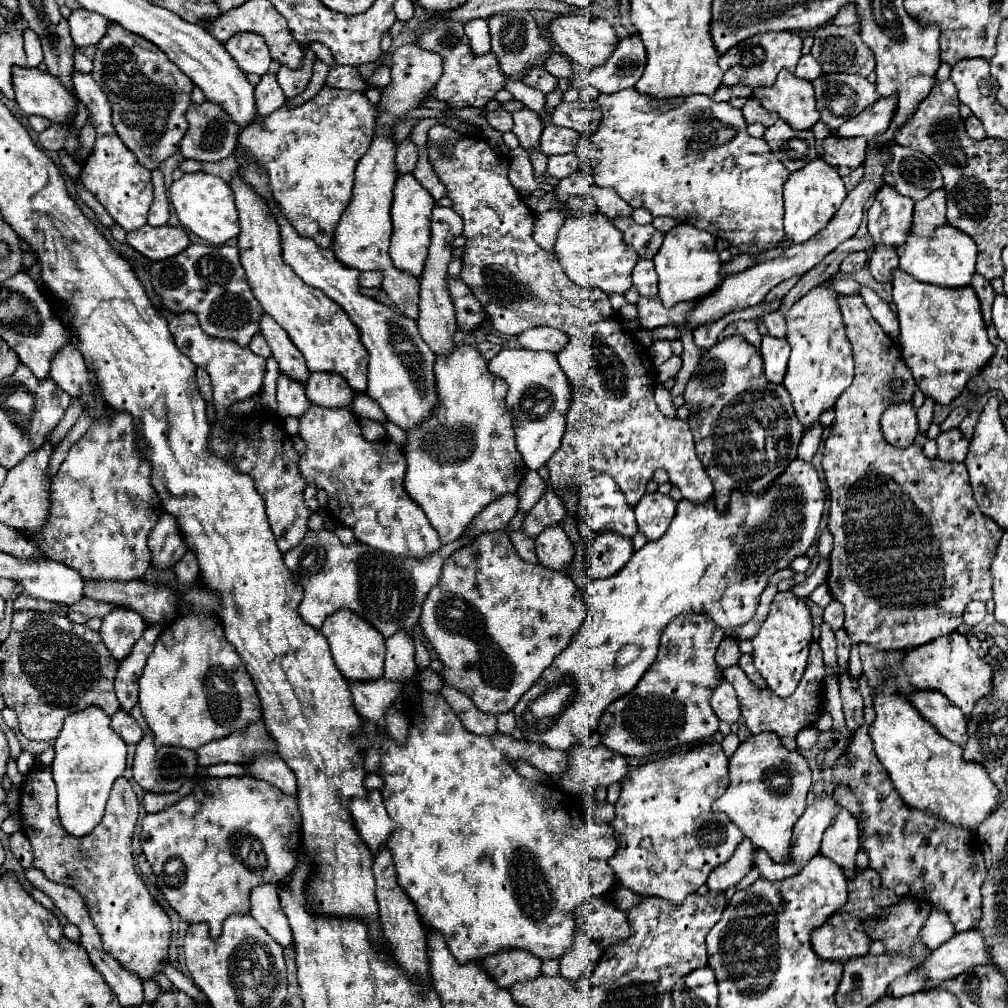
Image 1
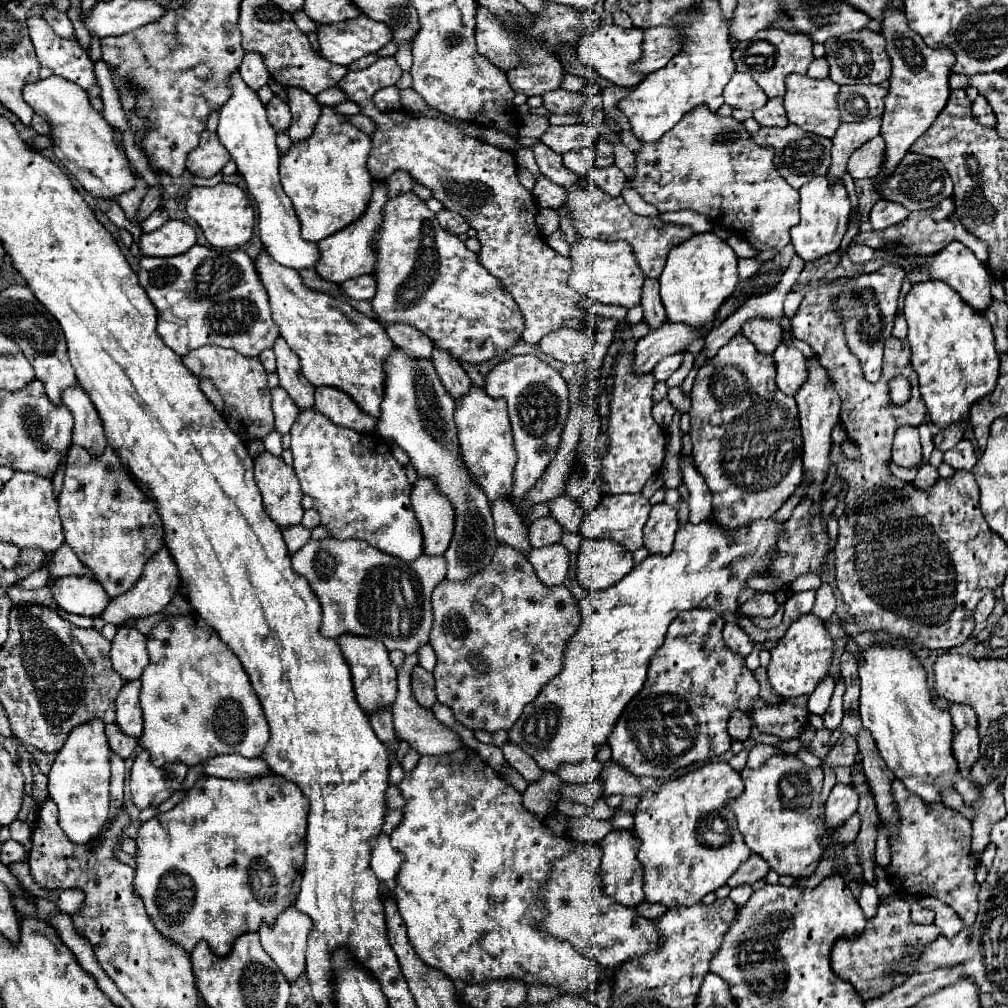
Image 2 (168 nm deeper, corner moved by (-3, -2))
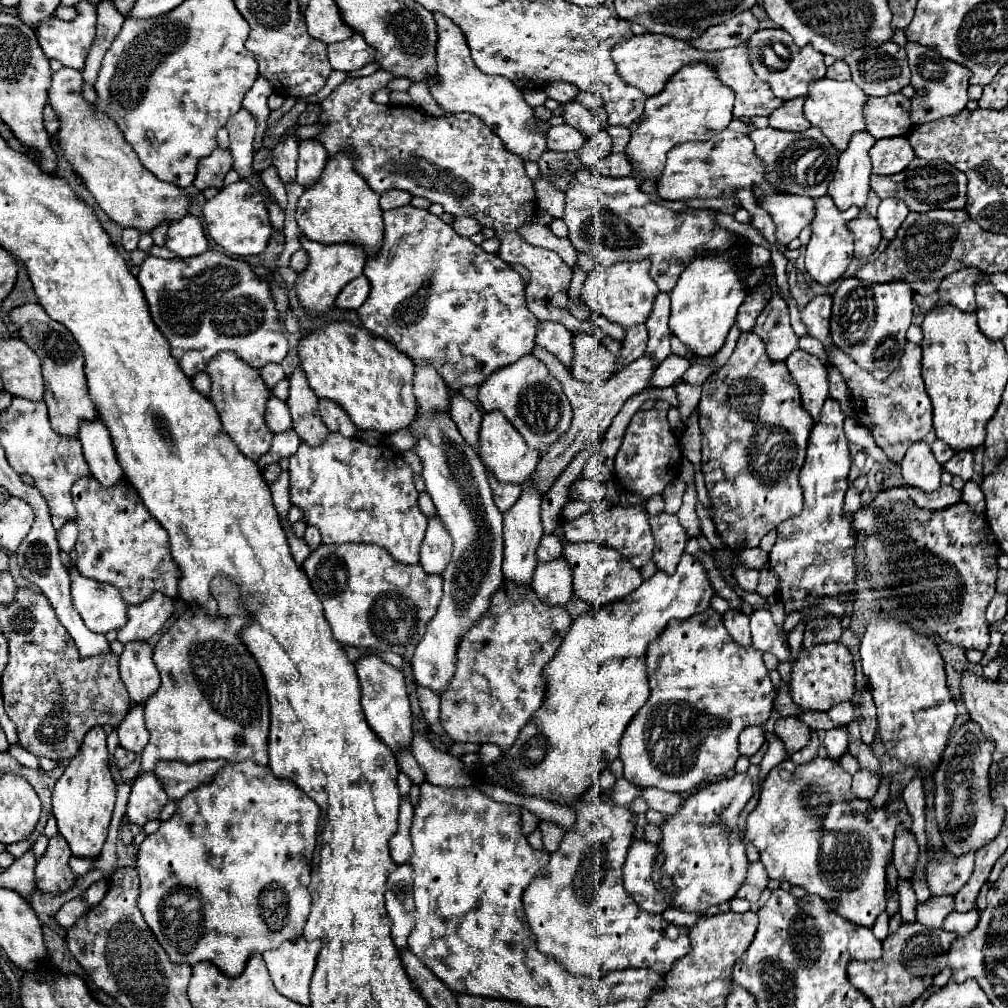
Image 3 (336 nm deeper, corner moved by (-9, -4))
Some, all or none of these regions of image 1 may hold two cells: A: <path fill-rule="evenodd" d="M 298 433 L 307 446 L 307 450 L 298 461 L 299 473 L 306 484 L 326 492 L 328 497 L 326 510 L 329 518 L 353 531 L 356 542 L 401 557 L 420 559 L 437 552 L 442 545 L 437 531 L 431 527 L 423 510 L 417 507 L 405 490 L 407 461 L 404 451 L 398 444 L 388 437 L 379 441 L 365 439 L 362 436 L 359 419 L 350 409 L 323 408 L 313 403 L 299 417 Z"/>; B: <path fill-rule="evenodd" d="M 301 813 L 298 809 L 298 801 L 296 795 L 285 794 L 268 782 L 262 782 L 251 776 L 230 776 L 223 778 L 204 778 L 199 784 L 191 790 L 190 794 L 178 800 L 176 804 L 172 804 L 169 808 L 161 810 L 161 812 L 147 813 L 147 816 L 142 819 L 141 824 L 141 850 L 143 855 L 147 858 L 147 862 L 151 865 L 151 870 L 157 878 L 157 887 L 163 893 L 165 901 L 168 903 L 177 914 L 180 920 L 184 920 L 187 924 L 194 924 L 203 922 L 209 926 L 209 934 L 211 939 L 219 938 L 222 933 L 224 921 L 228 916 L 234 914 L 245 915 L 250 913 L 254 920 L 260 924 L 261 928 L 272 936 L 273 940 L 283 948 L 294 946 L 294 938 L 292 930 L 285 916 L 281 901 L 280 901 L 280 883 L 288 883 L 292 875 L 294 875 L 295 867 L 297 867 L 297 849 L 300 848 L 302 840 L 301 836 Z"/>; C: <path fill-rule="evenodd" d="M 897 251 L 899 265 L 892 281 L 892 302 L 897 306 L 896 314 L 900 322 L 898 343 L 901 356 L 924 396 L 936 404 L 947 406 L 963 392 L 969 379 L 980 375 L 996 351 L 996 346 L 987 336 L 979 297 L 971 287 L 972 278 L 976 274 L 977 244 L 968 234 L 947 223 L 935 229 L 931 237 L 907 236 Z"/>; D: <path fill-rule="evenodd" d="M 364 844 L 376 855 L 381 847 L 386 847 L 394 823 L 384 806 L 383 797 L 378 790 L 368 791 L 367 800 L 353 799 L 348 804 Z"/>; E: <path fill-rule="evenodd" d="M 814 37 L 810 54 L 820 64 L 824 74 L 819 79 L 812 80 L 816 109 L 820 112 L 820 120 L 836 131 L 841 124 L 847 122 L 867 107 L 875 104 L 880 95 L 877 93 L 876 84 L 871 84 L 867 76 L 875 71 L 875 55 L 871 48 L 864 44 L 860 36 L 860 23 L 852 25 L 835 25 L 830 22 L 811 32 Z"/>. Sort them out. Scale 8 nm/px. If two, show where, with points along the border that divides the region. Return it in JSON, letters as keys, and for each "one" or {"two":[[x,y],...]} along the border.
{"A":"one","B":{"two":[[278,884],[273,882],[257,885],[249,895],[250,912]]},"C":{"two":[[898,269],[906,271],[926,283],[934,283],[945,287],[970,286]]},"D":"one","E":{"two":[[824,74],[845,72],[862,75],[866,78]]}}

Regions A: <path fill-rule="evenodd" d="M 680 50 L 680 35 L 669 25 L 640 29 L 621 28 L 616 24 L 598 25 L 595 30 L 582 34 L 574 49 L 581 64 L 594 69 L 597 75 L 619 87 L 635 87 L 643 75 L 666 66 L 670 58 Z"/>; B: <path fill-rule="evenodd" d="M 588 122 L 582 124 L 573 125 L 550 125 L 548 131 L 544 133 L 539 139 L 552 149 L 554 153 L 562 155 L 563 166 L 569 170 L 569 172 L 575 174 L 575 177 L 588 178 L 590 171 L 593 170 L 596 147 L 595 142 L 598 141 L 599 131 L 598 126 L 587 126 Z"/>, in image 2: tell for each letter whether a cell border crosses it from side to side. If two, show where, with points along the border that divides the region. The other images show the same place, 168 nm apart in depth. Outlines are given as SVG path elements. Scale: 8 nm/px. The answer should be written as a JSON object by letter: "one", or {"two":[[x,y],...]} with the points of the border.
{"A":{"two":[[643,29],[640,53],[637,60],[630,67],[642,75]]},"B":{"two":[[594,145],[592,144],[580,149],[570,149],[562,155]]}}

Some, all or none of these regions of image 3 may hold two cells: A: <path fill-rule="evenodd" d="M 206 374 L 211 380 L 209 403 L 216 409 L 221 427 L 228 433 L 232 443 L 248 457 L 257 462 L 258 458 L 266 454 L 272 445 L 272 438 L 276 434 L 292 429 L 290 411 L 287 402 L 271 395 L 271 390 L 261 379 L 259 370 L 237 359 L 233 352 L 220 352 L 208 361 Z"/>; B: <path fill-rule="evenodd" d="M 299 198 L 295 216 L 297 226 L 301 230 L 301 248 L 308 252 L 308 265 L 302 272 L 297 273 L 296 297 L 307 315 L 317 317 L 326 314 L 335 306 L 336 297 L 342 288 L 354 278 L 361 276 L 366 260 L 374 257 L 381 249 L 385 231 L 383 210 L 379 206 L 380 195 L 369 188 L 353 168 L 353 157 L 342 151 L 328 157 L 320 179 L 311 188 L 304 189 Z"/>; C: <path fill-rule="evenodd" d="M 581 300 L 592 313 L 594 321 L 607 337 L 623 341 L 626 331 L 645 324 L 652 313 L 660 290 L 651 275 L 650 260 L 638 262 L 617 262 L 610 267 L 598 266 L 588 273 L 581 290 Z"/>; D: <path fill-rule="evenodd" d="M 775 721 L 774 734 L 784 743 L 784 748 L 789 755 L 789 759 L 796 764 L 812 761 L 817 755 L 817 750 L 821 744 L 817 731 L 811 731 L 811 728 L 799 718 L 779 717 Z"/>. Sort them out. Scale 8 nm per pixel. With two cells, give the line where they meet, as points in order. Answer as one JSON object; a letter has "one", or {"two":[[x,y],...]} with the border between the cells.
{"A":{"two":[[270,394],[265,402],[263,419],[267,428],[275,434]]},"B":{"two":[[301,233],[322,244],[357,244],[368,257]]},"C":{"two":[[594,316],[597,314],[601,315],[626,330]]},"D":{"two":[[811,731],[809,742],[789,755]]}}

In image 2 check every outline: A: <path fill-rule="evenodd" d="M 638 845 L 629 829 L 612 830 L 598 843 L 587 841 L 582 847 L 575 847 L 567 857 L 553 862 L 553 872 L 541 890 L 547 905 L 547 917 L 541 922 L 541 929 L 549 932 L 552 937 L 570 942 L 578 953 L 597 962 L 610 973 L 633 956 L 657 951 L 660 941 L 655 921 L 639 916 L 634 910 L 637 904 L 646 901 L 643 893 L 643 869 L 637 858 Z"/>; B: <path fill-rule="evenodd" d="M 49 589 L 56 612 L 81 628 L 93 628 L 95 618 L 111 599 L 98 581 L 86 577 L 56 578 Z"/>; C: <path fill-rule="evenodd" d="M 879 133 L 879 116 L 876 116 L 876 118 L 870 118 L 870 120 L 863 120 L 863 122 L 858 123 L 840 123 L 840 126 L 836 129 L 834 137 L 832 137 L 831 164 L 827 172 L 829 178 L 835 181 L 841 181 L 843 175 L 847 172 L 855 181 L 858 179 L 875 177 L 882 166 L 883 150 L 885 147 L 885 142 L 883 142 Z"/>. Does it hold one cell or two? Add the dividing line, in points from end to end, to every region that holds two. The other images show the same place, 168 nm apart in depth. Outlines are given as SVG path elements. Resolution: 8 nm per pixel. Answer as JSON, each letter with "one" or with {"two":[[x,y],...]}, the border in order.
{"A":{"two":[[598,843],[600,853],[598,873],[601,890],[616,901],[633,907]]},"B":{"two":[[56,607],[72,613],[95,617]]},"C":{"two":[[878,136],[875,135],[862,143],[849,156],[846,161],[847,171]]}}

